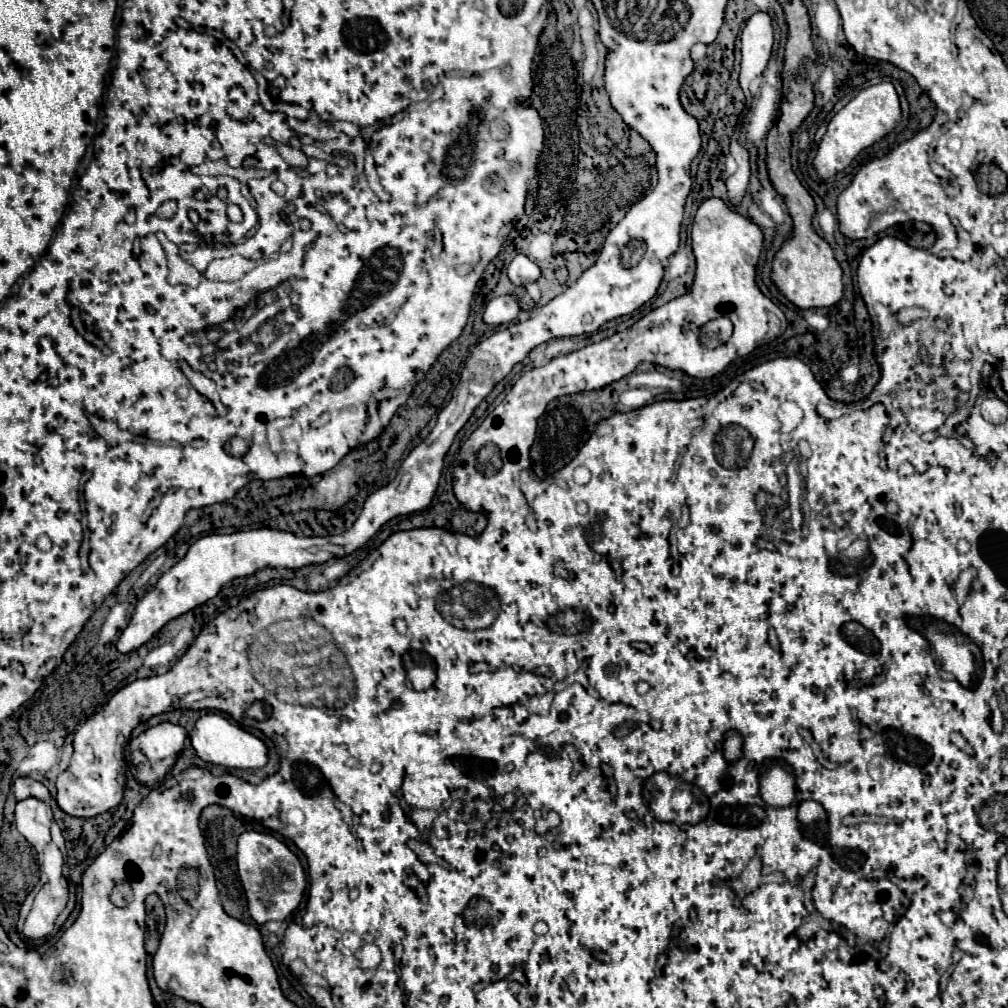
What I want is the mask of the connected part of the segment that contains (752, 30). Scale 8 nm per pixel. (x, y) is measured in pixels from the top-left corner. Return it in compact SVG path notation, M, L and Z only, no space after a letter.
M754 12L746 22L740 38L742 38L740 86L748 94L750 80L762 74L772 54L772 46L774 46L772 18L766 12Z

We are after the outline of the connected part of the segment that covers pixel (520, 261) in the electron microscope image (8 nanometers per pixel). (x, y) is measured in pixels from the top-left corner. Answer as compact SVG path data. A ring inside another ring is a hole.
M518 254L508 266L508 278L516 286L524 286L524 284L536 282L540 278L540 268L530 258L526 258L524 254Z

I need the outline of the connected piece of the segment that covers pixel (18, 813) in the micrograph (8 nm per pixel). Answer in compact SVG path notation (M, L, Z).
M36 798L20 800L15 806L14 820L18 832L36 848L38 857L42 858L44 846L50 842L50 827L36 819L41 815L39 804L40 800Z

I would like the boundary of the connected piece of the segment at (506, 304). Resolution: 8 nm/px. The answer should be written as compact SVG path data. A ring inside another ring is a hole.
M498 296L488 302L484 310L484 322L492 326L514 322L520 314L520 304L514 296Z

